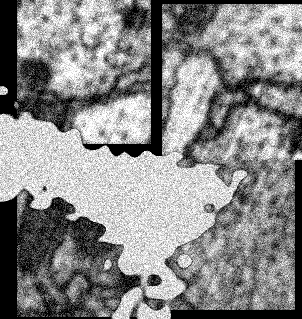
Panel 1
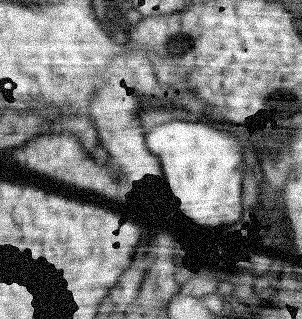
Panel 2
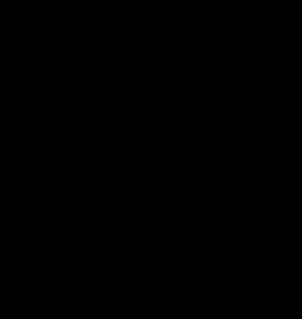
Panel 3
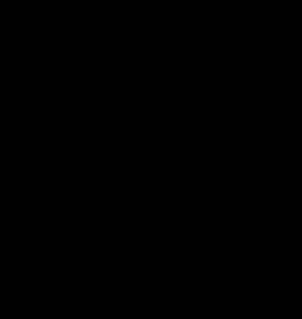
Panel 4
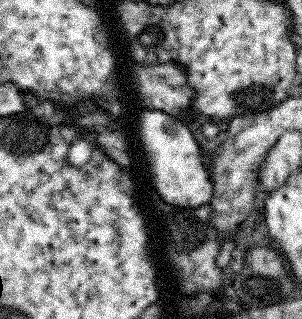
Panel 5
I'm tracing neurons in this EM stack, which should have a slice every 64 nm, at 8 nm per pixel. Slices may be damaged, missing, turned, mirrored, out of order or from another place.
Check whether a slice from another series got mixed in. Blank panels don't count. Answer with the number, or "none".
none

